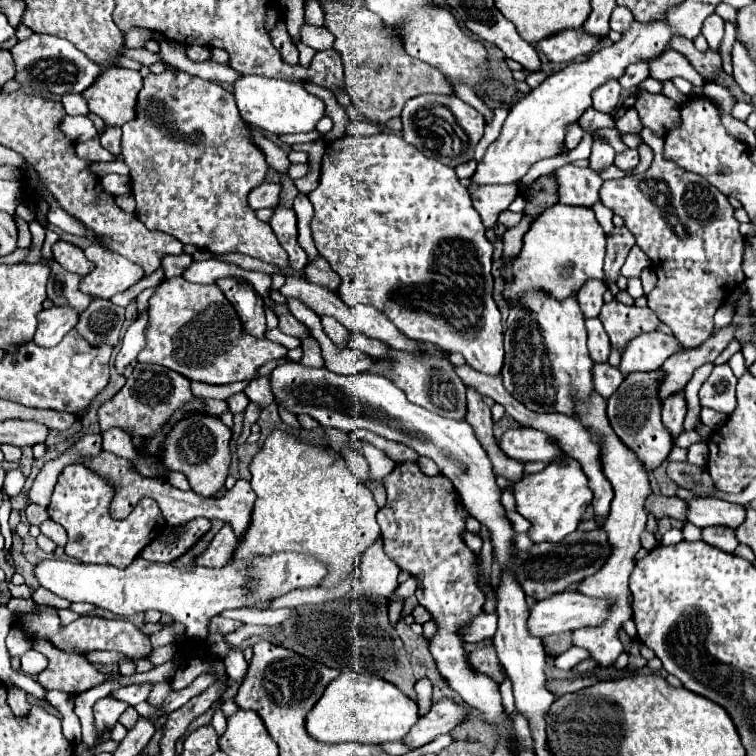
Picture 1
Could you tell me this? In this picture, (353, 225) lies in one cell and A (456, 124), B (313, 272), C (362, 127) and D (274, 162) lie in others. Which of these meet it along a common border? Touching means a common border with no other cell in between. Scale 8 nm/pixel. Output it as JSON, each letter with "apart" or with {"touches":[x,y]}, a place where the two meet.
{"A":{"touches":[424,153]},"B":{"touches":[332,269]},"C":{"touches":[364,135]},"D":"apart"}

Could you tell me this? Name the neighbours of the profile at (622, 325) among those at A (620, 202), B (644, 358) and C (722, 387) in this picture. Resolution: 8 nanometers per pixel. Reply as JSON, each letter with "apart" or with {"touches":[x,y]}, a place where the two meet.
{"A":{"touches":[654,313]},"B":{"touches":[636,337]},"C":"apart"}

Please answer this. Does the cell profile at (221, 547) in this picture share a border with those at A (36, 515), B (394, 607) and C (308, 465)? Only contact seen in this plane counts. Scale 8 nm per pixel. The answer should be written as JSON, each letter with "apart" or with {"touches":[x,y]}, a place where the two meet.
{"A":"apart","B":"apart","C":{"touches":[235,548]}}

